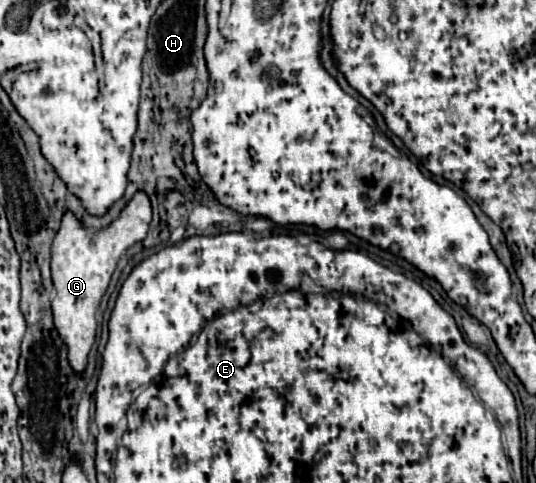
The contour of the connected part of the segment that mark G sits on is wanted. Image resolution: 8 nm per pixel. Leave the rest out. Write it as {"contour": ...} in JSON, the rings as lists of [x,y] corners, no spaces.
{"contour":[[[138,191],[126,205],[126,209],[120,213],[120,217],[106,229],[100,229],[100,233],[94,239],[86,237],[84,227],[80,225],[80,221],[76,221],[76,217],[72,217],[72,213],[64,215],[62,225],[52,243],[50,269],[56,289],[56,297],[52,301],[52,317],[60,339],[68,347],[68,363],[74,369],[74,373],[82,373],[86,367],[88,351],[92,349],[96,339],[96,309],[100,307],[102,295],[108,289],[118,259],[134,243],[144,241],[150,221],[152,207],[146,193],[142,191]]]}

